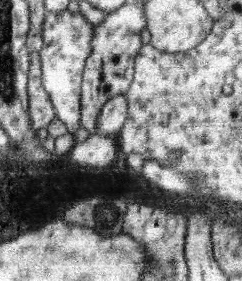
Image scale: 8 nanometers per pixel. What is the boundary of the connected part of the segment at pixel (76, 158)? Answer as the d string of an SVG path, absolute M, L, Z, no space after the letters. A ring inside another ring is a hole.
M90 134L86 141L78 142L66 157L79 166L94 168L110 166L118 152L117 138L118 134L110 134L109 137Z

